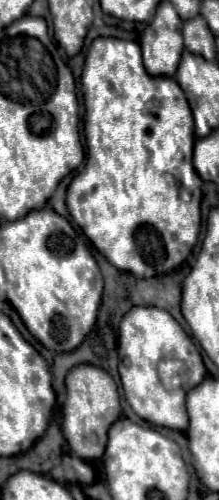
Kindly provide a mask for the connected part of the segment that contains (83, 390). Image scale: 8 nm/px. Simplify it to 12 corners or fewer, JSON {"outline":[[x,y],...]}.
{"outline":[[68,371],[62,431],[84,461],[100,459],[120,417],[114,379]]}

